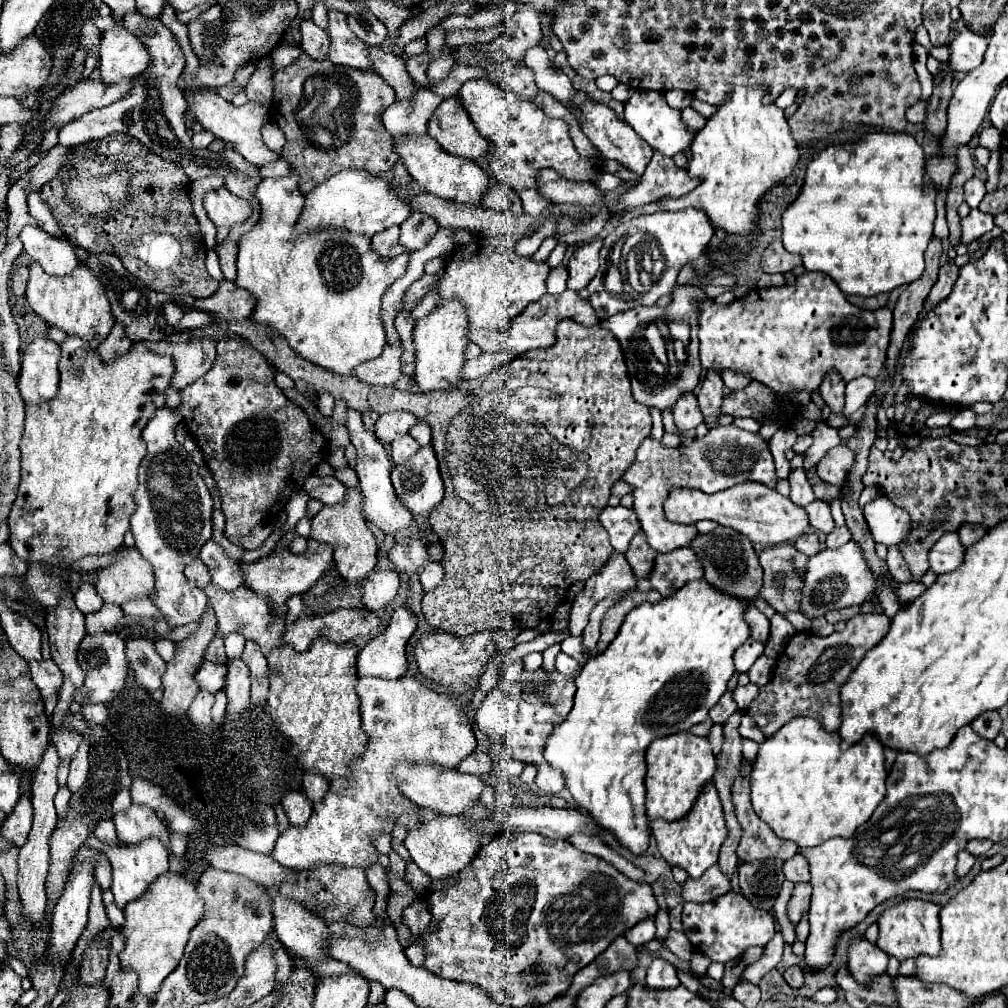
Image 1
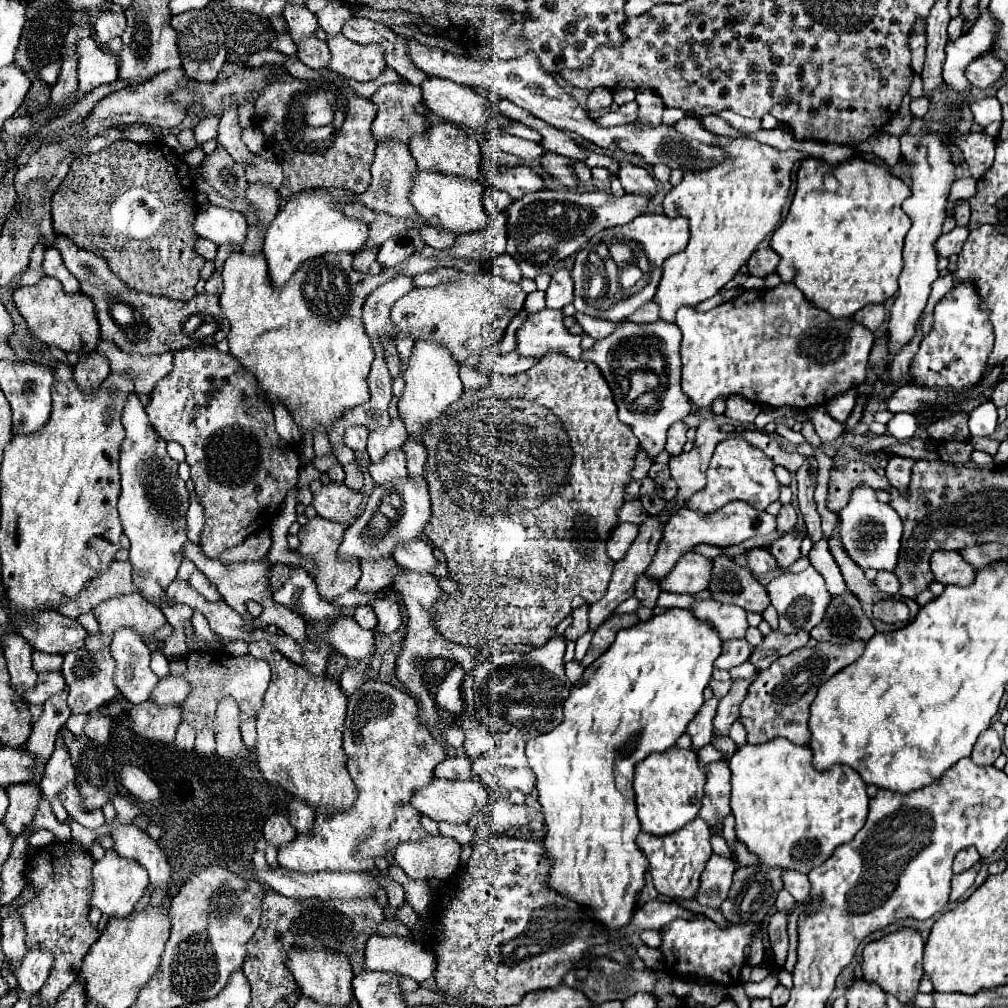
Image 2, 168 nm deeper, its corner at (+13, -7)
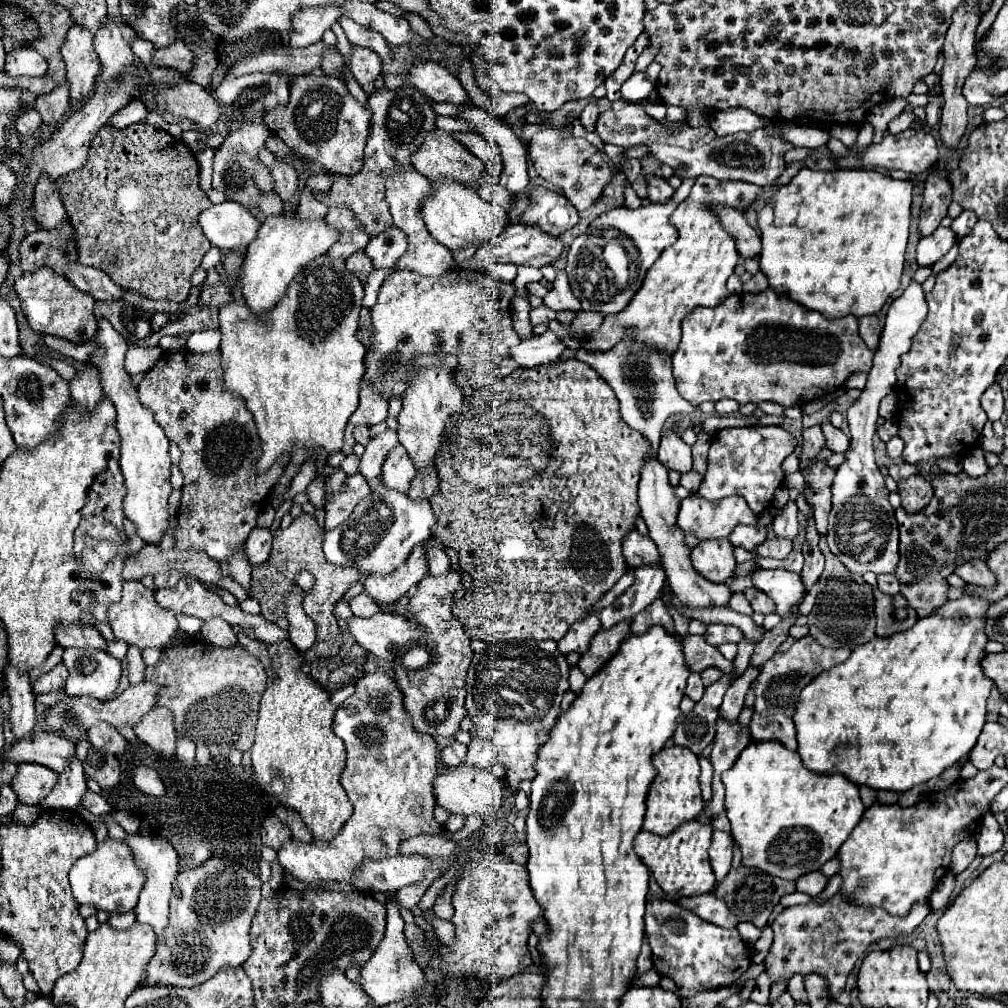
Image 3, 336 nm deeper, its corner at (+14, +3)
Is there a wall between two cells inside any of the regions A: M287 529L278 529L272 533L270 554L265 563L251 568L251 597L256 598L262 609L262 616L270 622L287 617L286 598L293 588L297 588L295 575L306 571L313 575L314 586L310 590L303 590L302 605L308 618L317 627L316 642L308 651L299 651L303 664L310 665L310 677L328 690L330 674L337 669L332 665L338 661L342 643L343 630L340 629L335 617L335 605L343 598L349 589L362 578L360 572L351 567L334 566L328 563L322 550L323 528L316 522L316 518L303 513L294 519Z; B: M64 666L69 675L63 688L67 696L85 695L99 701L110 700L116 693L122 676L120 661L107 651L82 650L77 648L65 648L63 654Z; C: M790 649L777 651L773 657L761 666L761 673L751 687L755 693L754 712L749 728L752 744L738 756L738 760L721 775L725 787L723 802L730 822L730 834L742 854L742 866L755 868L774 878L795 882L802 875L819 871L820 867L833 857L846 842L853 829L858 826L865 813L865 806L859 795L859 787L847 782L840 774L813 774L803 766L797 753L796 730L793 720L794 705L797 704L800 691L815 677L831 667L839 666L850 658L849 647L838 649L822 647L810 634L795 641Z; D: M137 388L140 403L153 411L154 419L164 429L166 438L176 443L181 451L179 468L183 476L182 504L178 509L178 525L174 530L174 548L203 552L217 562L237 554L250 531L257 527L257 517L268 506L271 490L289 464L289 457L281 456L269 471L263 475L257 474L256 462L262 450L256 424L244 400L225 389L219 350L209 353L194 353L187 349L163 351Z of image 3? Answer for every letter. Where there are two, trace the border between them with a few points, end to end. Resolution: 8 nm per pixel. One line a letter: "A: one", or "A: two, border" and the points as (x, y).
A: one
B: one
C: two, border (753, 741), (777, 741), (787, 749), (796, 751)
D: one

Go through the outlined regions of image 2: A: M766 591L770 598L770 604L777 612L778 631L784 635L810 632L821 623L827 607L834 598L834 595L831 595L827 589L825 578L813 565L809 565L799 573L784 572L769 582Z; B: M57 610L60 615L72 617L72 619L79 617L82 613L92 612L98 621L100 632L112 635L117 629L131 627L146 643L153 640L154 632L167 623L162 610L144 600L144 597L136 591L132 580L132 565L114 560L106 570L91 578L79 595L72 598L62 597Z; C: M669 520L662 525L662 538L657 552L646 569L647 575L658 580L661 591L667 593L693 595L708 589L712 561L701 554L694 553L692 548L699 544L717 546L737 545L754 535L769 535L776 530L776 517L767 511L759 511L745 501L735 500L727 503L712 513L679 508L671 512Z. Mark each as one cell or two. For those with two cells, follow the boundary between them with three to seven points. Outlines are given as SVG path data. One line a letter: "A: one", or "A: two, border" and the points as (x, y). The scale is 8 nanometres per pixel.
A: one
B: two, border (135, 590), (105, 598), (92, 611)
C: two, border (691, 550), (687, 550), (671, 566), (668, 573), (658, 580)

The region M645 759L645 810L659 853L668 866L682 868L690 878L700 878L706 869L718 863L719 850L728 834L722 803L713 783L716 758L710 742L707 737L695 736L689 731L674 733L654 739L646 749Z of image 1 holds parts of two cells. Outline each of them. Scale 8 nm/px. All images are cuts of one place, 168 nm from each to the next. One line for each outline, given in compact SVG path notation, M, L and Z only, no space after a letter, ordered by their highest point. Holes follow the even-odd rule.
M689 731L674 733L657 738L646 749L647 774L645 776L645 810L649 821L661 818L663 821L675 822L686 817L701 794L702 789L713 781L716 771L716 758L707 737L695 736Z
M713 781L702 789L686 817L675 822L657 818L649 821L649 827L659 853L668 866L682 868L688 872L690 878L700 878L706 869L718 863L719 850L728 834L722 803Z

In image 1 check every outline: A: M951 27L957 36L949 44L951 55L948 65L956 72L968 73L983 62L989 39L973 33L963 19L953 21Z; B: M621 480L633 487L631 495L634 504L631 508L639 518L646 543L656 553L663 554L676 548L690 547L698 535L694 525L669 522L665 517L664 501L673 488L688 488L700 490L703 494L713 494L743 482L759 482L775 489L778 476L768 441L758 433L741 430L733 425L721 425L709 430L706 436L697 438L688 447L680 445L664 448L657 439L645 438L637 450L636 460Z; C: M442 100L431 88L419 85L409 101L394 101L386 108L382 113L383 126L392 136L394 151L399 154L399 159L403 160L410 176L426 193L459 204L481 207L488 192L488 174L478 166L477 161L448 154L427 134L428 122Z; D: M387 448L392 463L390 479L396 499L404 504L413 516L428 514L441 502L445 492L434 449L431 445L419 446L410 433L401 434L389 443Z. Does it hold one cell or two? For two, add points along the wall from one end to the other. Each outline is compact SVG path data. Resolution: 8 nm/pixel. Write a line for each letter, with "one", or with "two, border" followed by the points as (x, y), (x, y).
A: one
B: one
C: two, border (426, 134), (405, 134), (393, 141)
D: two, border (420, 446), (405, 460), (399, 464), (392, 465)

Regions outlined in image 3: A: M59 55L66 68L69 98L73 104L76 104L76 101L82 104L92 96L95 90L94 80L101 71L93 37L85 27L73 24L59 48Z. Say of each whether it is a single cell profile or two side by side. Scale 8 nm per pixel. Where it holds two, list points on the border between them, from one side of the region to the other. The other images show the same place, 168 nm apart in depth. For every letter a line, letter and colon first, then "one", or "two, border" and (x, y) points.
A: one

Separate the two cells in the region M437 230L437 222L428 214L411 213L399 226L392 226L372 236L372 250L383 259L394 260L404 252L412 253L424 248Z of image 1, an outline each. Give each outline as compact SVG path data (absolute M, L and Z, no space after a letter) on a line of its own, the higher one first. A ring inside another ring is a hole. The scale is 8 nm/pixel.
M411 213L410 217L399 225L399 230L400 246L412 253L428 245L439 227L428 214Z
M392 226L389 229L375 234L371 237L371 246L374 253L381 256L383 259L394 260L400 254L409 253L409 251L400 246L399 240L399 226Z

